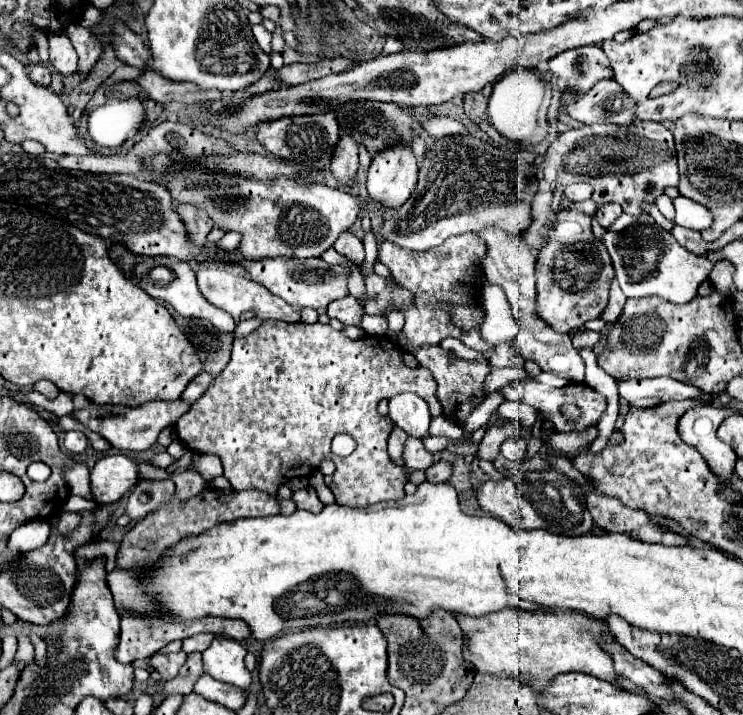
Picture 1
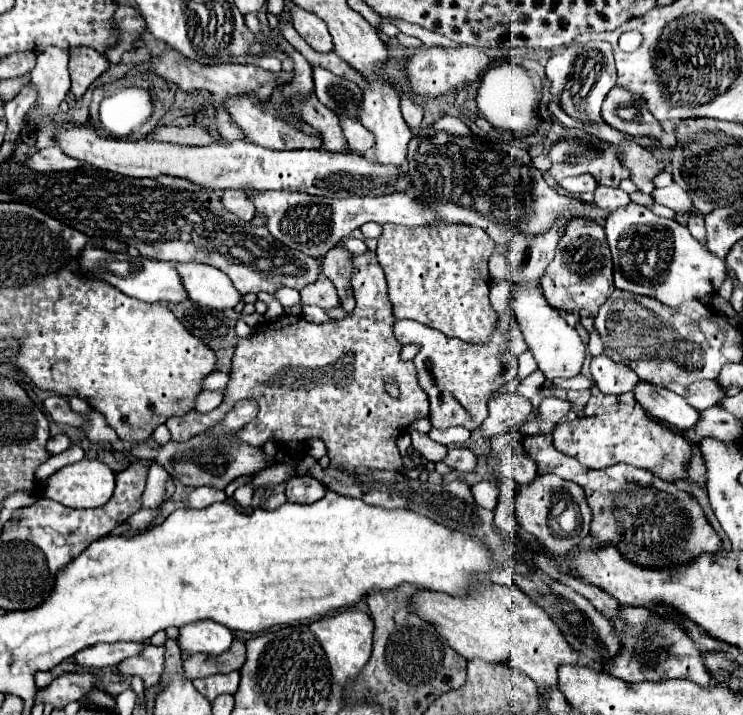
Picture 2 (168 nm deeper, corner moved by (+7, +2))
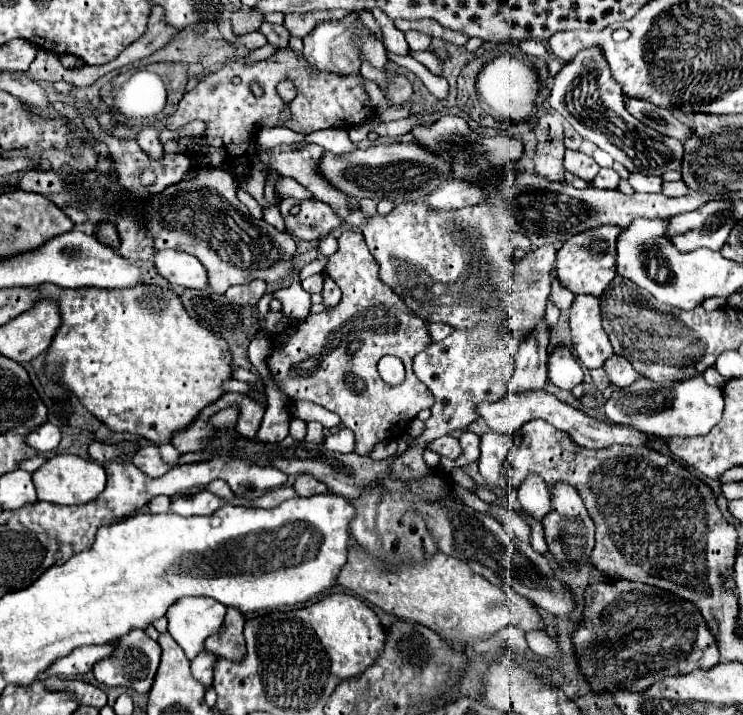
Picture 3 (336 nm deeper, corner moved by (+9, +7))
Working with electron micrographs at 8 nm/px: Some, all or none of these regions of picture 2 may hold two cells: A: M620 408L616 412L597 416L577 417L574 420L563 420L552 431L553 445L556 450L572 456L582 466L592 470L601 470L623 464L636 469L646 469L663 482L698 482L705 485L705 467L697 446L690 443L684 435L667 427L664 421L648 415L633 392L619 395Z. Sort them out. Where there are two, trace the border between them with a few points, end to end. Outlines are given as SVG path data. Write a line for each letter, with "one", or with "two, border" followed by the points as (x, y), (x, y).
A: two, border (693, 444), (691, 457), (688, 460), (688, 472), (693, 480)

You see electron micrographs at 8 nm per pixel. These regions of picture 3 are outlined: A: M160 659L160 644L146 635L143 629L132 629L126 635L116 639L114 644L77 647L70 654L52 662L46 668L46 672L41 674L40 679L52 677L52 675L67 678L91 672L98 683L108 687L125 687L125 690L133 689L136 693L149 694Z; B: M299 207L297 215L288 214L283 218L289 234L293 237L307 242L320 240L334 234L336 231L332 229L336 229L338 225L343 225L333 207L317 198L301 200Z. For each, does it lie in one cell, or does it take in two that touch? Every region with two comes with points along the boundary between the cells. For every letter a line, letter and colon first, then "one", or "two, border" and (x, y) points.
A: two, border (113, 644), (112, 650), (99, 660), (91, 668), (91, 671)
B: one

